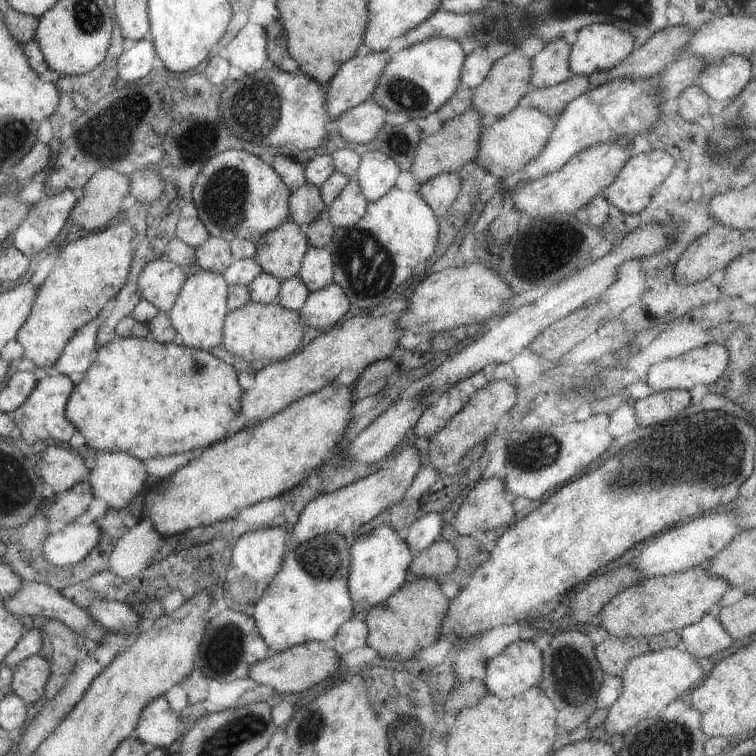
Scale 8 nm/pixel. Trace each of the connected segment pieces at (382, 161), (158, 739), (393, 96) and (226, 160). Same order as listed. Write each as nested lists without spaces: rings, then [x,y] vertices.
[[[368,151],[360,157],[353,178],[361,197],[371,203],[394,187],[399,172],[391,158],[378,151]]]
[[[161,696],[151,700],[139,714],[132,735],[141,743],[167,747],[181,734],[178,714]]]
[[[430,37],[415,42],[407,48],[401,48],[386,60],[368,101],[377,104],[388,113],[399,114],[405,120],[421,121],[422,118],[437,111],[441,104],[444,104],[455,93],[465,56],[459,42],[444,37]]]
[[[223,150],[209,158],[193,182],[191,196],[197,209],[196,218],[210,237],[227,242],[246,239],[255,244],[265,232],[288,220],[290,191],[259,156],[251,156],[241,150]]]

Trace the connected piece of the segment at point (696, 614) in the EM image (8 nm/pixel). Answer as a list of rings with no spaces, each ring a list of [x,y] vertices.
[[[704,565],[669,575],[641,579],[629,588],[617,592],[603,608],[597,612],[599,628],[605,634],[616,637],[650,637],[667,631],[677,631],[697,622],[711,606],[715,606],[725,594],[729,585],[723,578],[713,576]]]

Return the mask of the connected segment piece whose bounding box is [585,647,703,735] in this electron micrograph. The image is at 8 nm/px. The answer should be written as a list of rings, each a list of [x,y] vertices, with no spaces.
[[[676,647],[660,648],[656,651],[647,651],[629,659],[621,673],[621,694],[608,709],[595,709],[593,714],[585,720],[587,726],[603,724],[607,734],[622,735],[641,722],[643,718],[659,716],[664,708],[675,699],[684,698],[684,695],[703,678],[703,670],[697,659],[687,652]]]

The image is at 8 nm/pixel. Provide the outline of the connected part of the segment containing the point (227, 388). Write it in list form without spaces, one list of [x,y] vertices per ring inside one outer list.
[[[116,337],[111,342],[105,343],[96,349],[95,359],[83,372],[80,382],[73,386],[64,408],[65,418],[83,435],[85,444],[93,451],[119,452],[137,458],[137,460],[145,460],[145,458],[153,458],[153,456],[179,454],[179,452],[195,450],[195,448],[205,449],[226,436],[232,421],[239,413],[242,391],[237,383],[238,374],[230,365],[212,356],[208,351],[182,345],[176,346],[174,343],[157,343],[143,338],[120,337]]]

